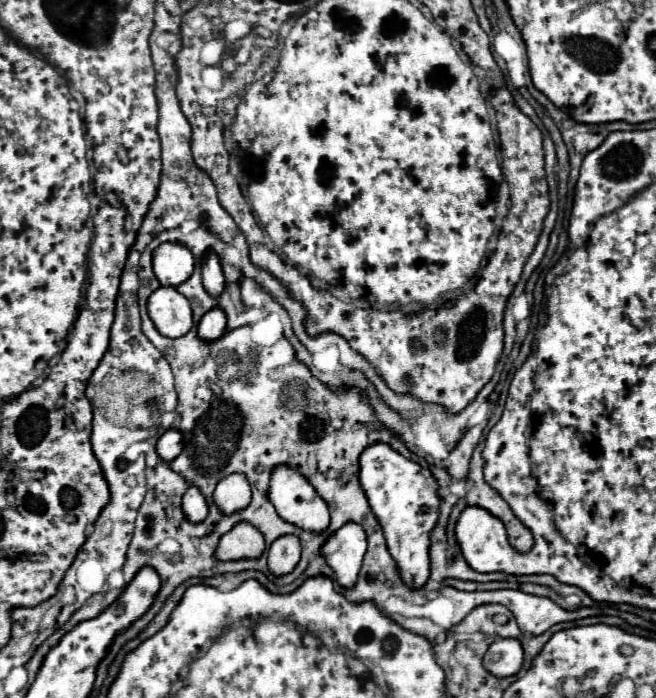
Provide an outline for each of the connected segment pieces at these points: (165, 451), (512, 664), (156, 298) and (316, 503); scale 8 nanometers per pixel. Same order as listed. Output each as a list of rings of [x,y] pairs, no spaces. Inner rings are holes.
[[[167,430],[157,442],[157,454],[165,462],[175,460],[183,450],[183,436],[179,430]]]
[[[497,638],[483,656],[483,668],[497,678],[513,676],[523,664],[523,648],[515,638]]]
[[[161,286],[149,296],[147,312],[155,328],[167,338],[181,338],[193,326],[187,298],[171,286]]]
[[[279,466],[273,470],[269,498],[271,498],[277,514],[293,526],[299,526],[299,528],[315,532],[315,534],[321,534],[329,528],[329,508],[327,508],[325,500],[315,492],[315,488],[305,480],[305,476],[301,476],[293,468]]]

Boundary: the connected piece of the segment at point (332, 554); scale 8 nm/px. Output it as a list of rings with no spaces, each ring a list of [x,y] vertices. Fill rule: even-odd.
[[[345,524],[321,548],[327,564],[333,568],[339,586],[353,588],[367,552],[367,538],[359,524]]]

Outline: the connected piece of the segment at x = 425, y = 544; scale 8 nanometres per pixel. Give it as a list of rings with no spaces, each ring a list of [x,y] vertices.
[[[375,444],[367,448],[361,454],[359,464],[361,486],[383,528],[389,554],[397,562],[403,582],[409,588],[423,588],[429,580],[429,532],[439,518],[439,496],[429,484],[429,470],[423,470],[419,464],[403,458],[387,444]]]

